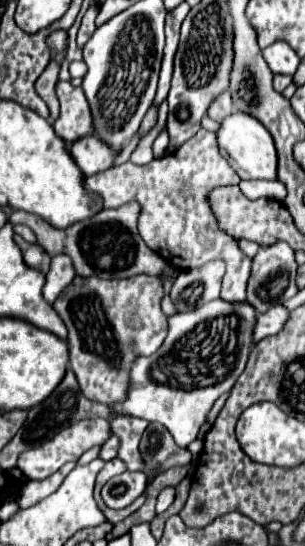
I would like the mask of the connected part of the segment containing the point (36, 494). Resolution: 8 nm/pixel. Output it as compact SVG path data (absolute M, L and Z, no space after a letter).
M64 464L54 476L50 476L50 478L46 478L46 480L40 480L40 482L28 482L26 486L22 486L20 492L18 492L18 498L16 498L18 506L20 506L20 508L34 506L34 504L40 502L42 498L46 498L46 496L50 496L52 492L56 492L58 486L64 482L64 478L70 474L70 470L72 470L72 466L70 466L70 464Z

